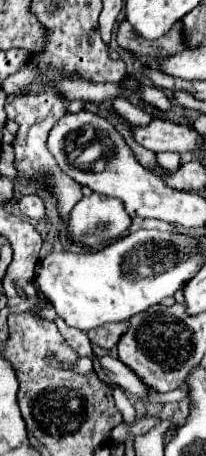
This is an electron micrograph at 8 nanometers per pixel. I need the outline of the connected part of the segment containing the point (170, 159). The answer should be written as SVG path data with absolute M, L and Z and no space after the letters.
M162 152L157 153L156 158L162 167L167 167L168 170L177 170L180 166L180 156L178 153Z

